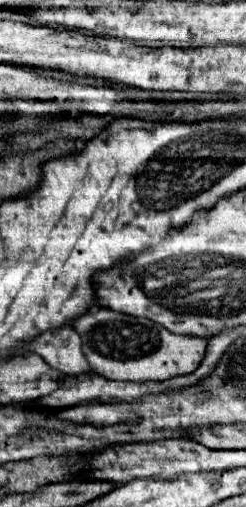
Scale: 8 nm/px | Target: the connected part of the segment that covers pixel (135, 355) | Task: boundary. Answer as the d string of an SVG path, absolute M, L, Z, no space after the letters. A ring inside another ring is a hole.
M93 307L79 317L73 327L81 335L83 353L95 373L117 381L163 381L191 373L201 363L207 347L207 339L179 337L151 319L117 313L105 307Z

